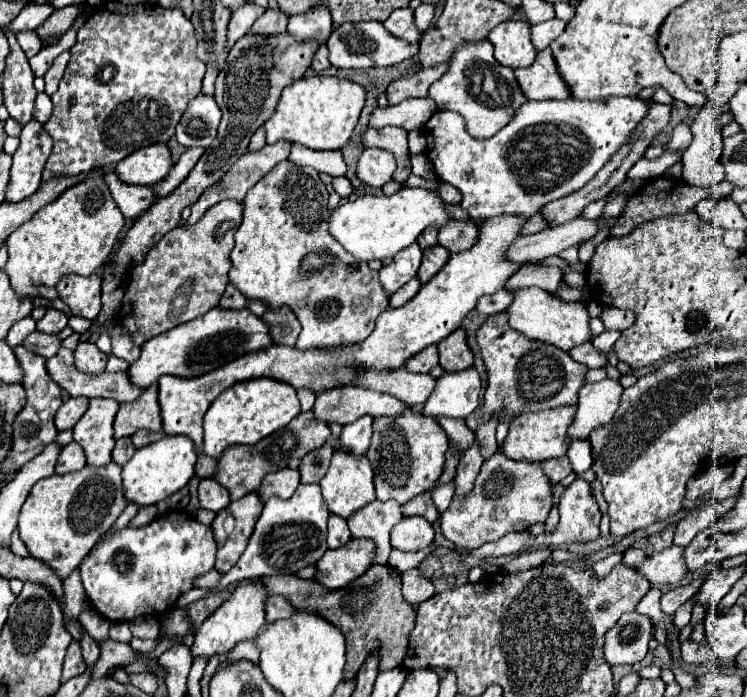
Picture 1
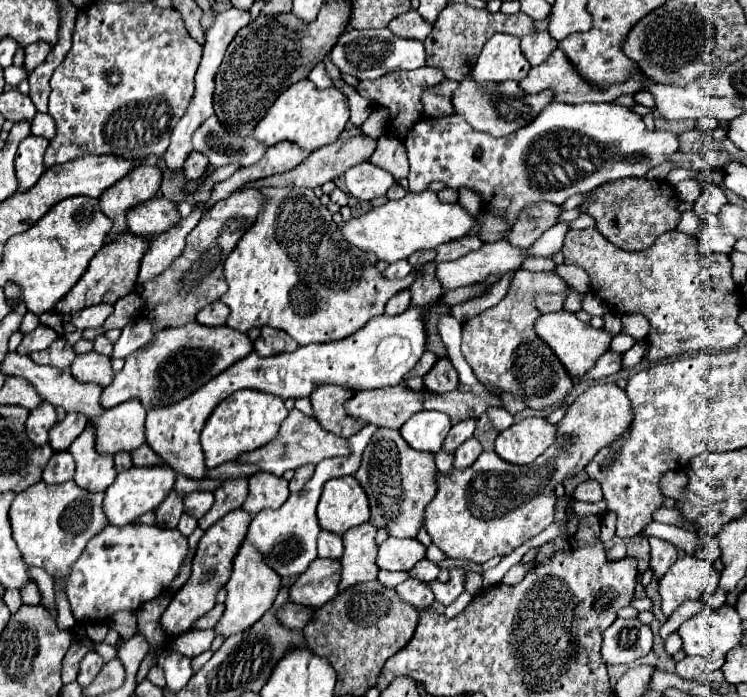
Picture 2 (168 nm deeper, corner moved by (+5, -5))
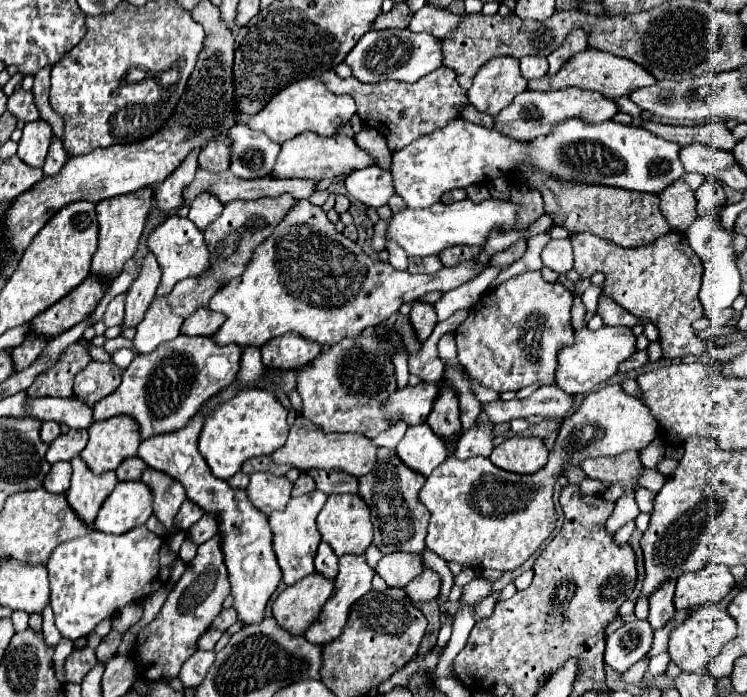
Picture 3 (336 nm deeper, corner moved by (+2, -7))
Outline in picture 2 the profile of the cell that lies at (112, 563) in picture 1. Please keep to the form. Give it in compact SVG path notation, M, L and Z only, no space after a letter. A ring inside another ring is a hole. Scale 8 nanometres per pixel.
M128 524L106 526L84 548L64 578L64 594L78 622L108 622L118 610L136 610L164 592L176 578L188 540L170 528Z

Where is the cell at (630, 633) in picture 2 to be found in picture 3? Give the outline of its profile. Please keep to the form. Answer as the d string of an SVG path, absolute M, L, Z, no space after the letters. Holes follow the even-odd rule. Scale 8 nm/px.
M647 620L627 622L607 638L605 662L619 672L627 672L635 662L647 656L651 644L653 628Z

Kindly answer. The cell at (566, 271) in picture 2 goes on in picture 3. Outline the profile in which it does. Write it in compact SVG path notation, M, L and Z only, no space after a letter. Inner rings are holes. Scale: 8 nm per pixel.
M575 294L575 298L573 298L573 308L571 308L571 318L573 318L573 326L575 326L575 328L583 328L583 326L585 326L583 316L585 316L585 306L583 306L579 294Z

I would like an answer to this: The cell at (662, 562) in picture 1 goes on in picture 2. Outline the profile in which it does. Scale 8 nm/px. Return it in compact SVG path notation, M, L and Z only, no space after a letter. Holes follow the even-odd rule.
M682 556L662 578L658 584L660 596L662 596L662 612L670 616L682 602L686 600L698 600L708 592L714 592L718 588L720 572L706 562L698 558Z

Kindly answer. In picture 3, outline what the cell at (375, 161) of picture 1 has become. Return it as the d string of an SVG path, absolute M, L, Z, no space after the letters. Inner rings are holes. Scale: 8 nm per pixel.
M367 166L363 170L351 172L345 180L345 186L355 200L363 202L369 208L379 208L387 204L387 200L395 192L391 172L379 166Z

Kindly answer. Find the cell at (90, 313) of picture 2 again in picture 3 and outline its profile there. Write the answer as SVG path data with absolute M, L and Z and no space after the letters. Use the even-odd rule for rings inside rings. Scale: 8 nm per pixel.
M119 294L109 302L105 316L103 316L105 326L121 326L123 324L123 306L125 306L125 294Z

